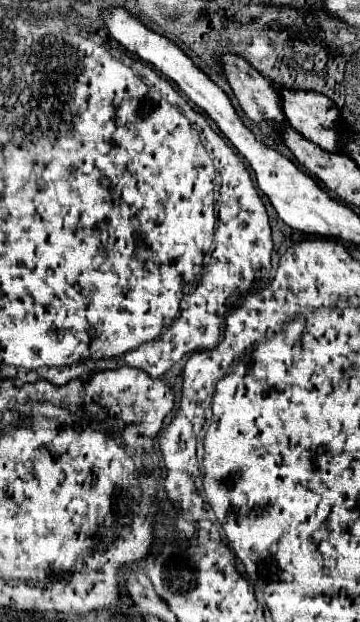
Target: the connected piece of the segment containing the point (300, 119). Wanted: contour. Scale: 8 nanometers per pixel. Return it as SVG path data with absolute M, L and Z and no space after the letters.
M287 87L279 89L279 95L283 95L283 113L293 129L325 151L339 151L341 113L329 97L315 91L289 91Z

